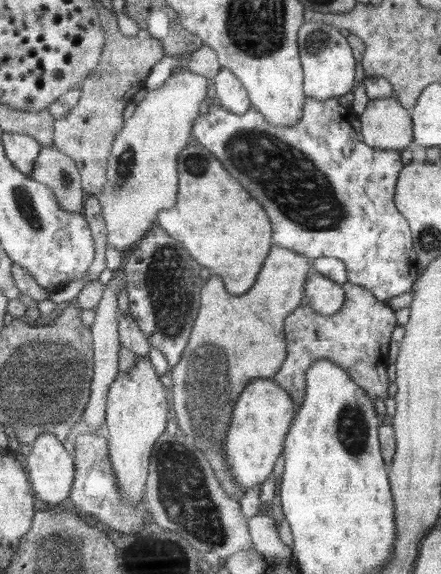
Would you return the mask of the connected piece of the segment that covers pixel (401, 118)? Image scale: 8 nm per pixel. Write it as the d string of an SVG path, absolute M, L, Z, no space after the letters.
M396 98L369 99L359 121L362 139L370 147L400 152L414 141L411 114Z

